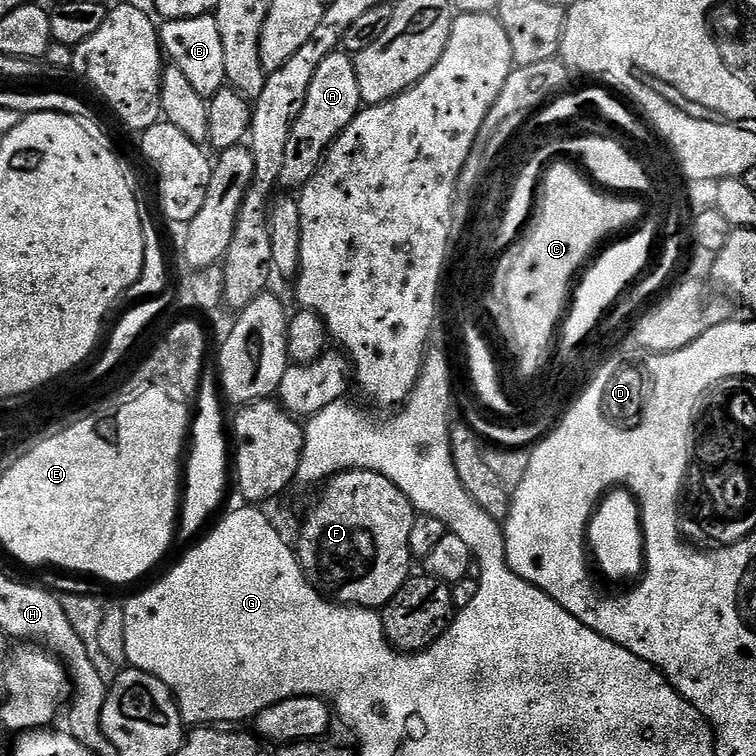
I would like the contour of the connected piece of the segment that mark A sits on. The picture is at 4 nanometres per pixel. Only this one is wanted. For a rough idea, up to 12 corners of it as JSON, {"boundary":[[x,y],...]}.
{"boundary":[[355,59],[318,62],[279,183],[299,189],[361,107]]}

